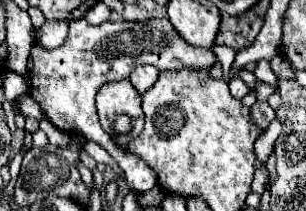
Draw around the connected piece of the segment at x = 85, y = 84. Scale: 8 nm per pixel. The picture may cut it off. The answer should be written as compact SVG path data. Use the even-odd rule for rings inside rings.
M76 19L74 23L70 23L70 33L68 39L64 41L64 45L56 47L56 49L46 49L40 47L38 43L32 47L30 51L30 73L32 73L32 91L30 97L40 105L40 109L44 111L46 119L52 121L52 125L64 133L68 133L70 137L84 137L86 141L94 141L100 147L104 147L108 151L108 155L118 163L118 167L122 169L124 181L126 185L136 191L136 193L146 193L154 187L156 183L156 175L154 169L148 167L148 163L144 163L144 159L140 159L138 155L120 149L114 139L110 139L110 135L106 135L106 131L102 129L100 121L98 121L98 113L96 113L96 93L98 89L108 83L108 81L118 81L118 79L128 79L128 75L134 69L134 63L138 65L154 65L156 69L164 71L164 69L180 69L180 67L194 67L194 69L210 69L216 63L216 57L210 49L202 51L198 47L188 47L184 43L184 39L174 31L172 23L168 19L150 19L150 21L122 21L122 23L102 23L100 27L92 27L86 23L86 19Z

